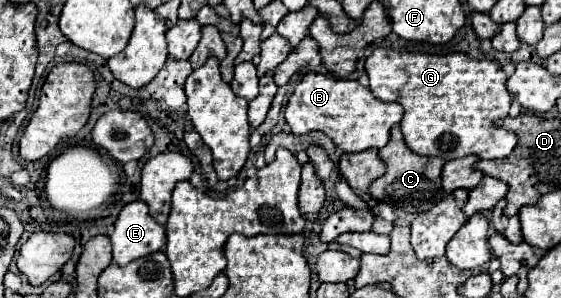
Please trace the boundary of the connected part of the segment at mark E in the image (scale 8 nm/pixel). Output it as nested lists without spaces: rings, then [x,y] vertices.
[[[133,201],[121,209],[111,243],[113,263],[127,265],[133,259],[161,251],[165,247],[165,227],[155,223],[143,201]]]

